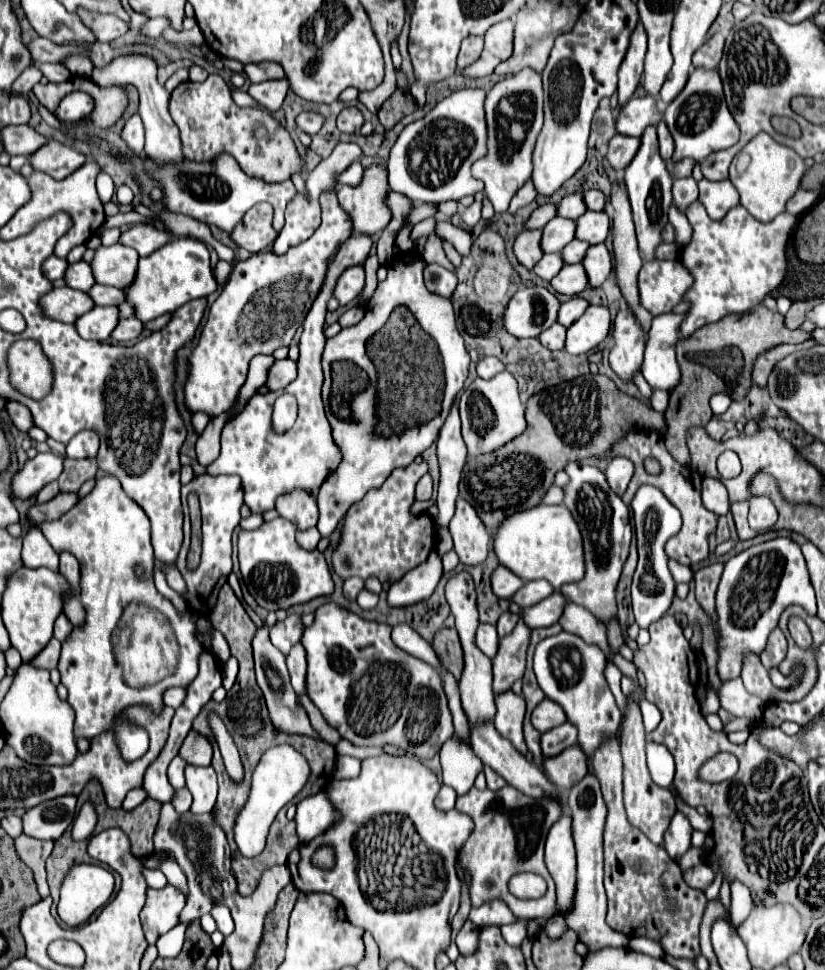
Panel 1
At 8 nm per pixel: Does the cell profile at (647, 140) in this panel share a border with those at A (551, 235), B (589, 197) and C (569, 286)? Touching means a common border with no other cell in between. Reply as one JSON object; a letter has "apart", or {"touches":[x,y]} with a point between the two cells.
{"A":"apart","B":"apart","C":"apart"}

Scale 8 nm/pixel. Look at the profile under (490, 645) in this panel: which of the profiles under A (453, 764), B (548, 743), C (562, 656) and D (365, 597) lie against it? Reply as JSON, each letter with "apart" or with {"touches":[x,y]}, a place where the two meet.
{"A":"apart","B":"apart","C":"apart","D":"apart"}

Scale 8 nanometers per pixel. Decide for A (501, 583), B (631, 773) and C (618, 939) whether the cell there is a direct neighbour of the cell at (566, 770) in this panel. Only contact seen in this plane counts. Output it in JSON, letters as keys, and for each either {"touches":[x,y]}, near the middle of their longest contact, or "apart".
{"A":"apart","B":"apart","C":{"touches":[578,782]}}

